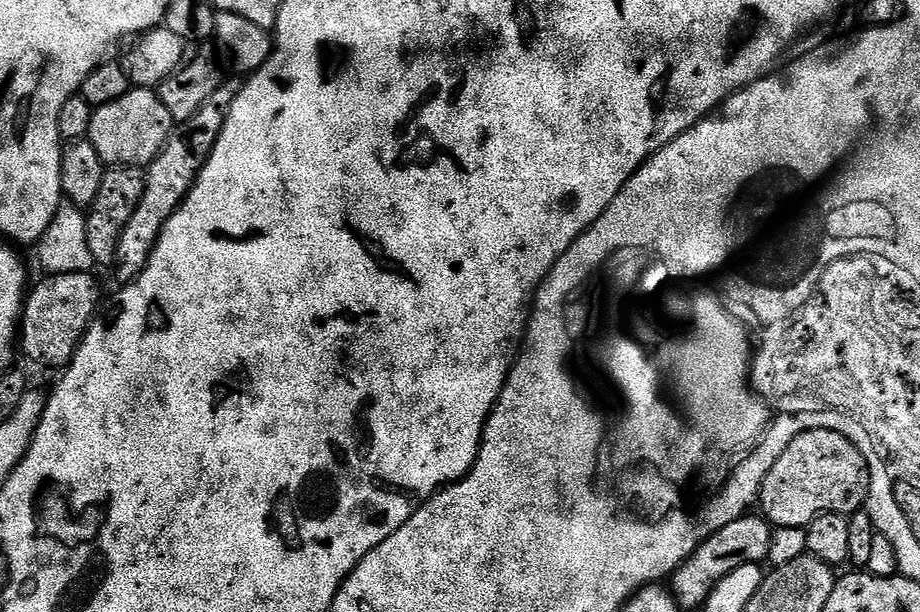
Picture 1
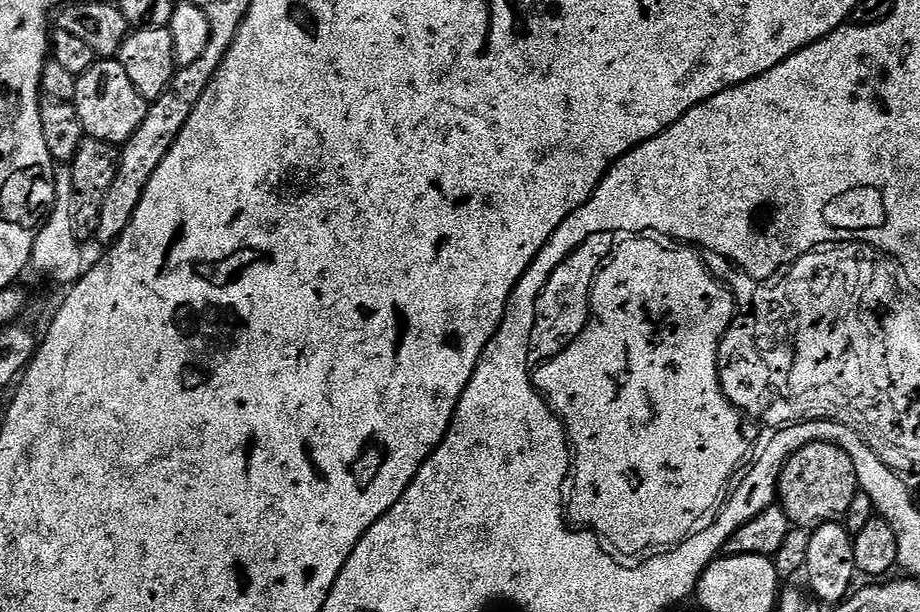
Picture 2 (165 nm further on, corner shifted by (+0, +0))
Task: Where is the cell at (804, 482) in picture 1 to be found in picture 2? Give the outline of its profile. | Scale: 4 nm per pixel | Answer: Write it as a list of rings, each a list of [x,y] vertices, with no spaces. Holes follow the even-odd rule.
[[[816,440],[813,444],[802,446],[793,456],[784,463],[780,472],[778,485],[778,504],[784,509],[789,525],[805,530],[816,528],[820,524],[834,524],[843,521],[850,510],[850,502],[854,502],[858,485],[856,483],[856,471],[854,462],[846,450],[842,450],[837,444],[827,444]]]

